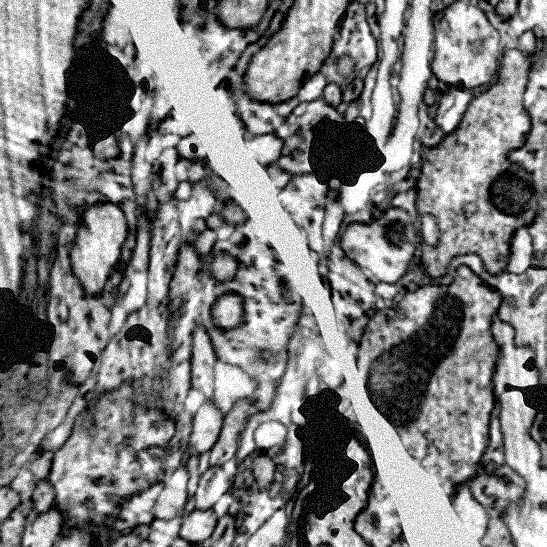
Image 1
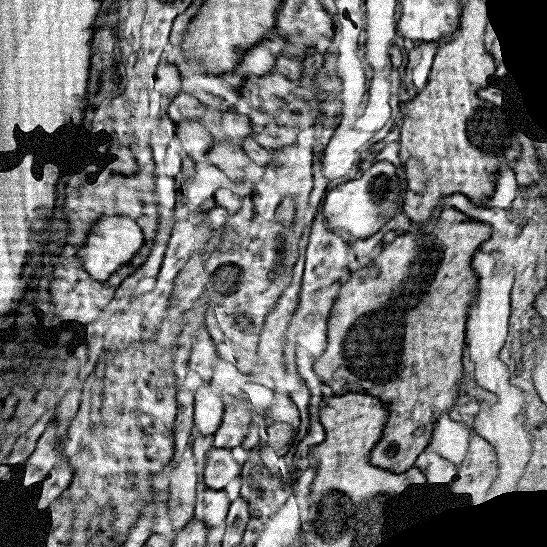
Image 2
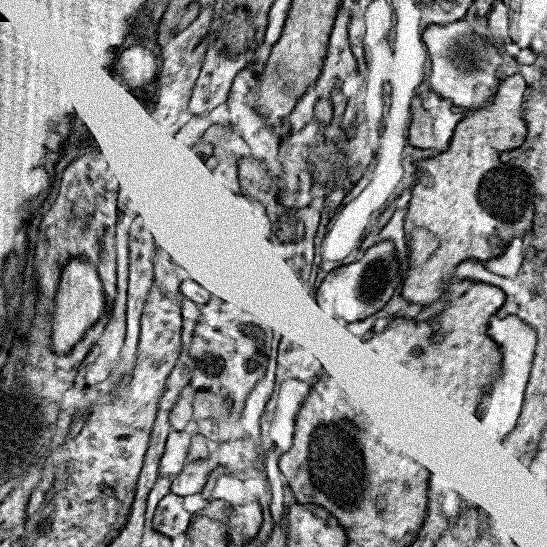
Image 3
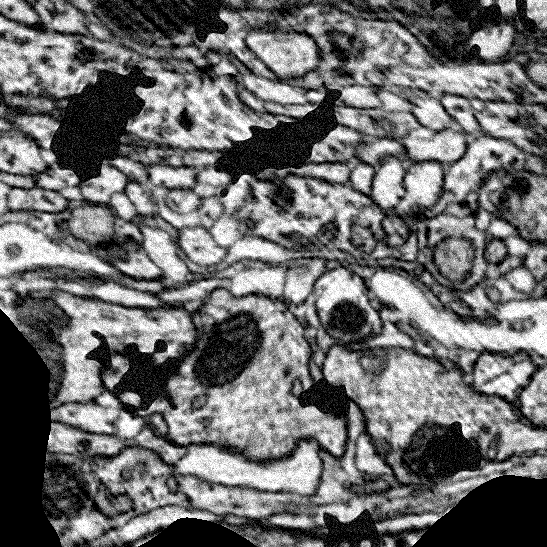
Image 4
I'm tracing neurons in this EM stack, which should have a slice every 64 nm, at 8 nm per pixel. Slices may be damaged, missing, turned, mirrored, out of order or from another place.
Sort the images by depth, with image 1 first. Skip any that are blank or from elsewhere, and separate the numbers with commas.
1, 2, 3, 4

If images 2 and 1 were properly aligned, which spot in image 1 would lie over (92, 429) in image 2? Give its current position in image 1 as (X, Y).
(76, 459)

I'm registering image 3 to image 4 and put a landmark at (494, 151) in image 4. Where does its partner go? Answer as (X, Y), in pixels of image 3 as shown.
(243, 94)

